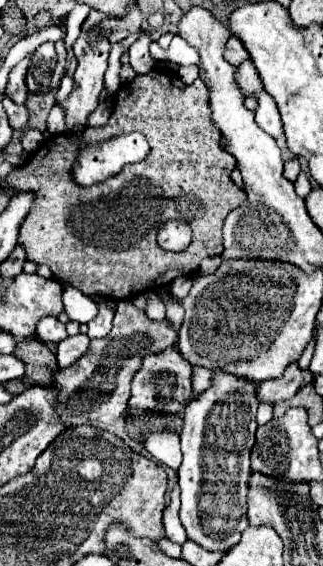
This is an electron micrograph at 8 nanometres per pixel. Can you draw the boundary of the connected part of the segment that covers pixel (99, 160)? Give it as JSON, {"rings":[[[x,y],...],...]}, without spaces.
{"rings":[[[139,132],[117,136],[101,144],[79,141],[79,158],[73,168],[75,182],[91,186],[117,174],[125,164],[141,162],[149,154],[149,144]]]}

